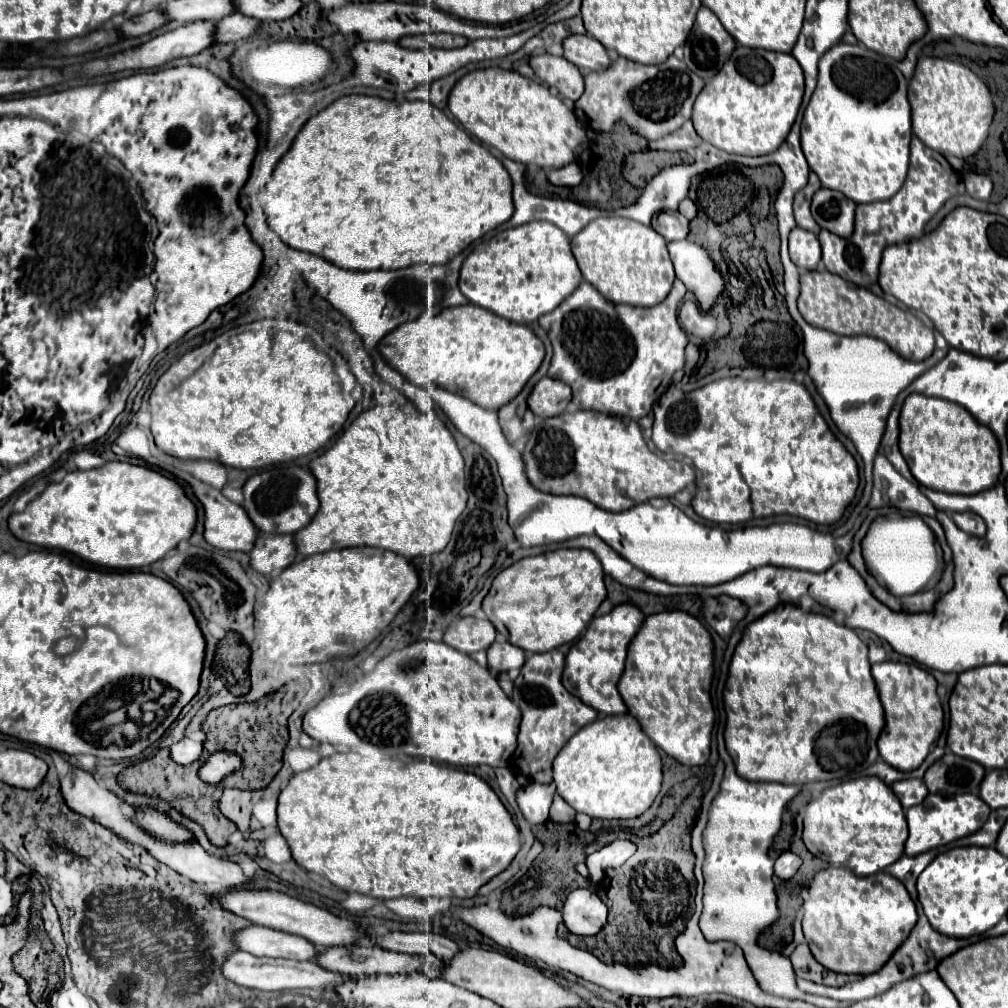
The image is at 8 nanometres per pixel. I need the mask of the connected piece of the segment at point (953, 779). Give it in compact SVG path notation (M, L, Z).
M946 753L924 773L924 783L928 793L940 793L944 797L952 797L956 793L972 793L978 795L978 785L984 779L986 769L970 759L956 757L954 753Z

